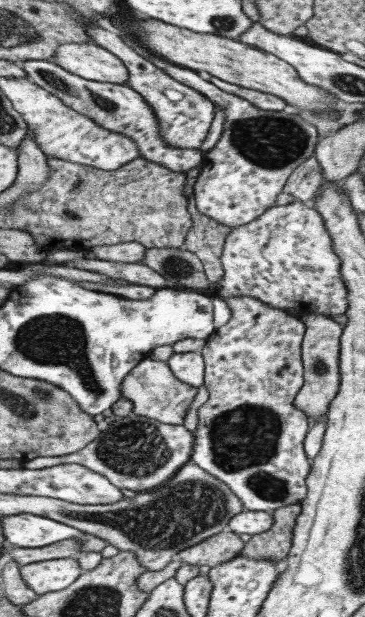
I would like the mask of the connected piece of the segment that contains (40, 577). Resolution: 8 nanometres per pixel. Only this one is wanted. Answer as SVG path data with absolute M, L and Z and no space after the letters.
M74 558L37 561L19 567L22 581L38 596L68 587L81 572Z

